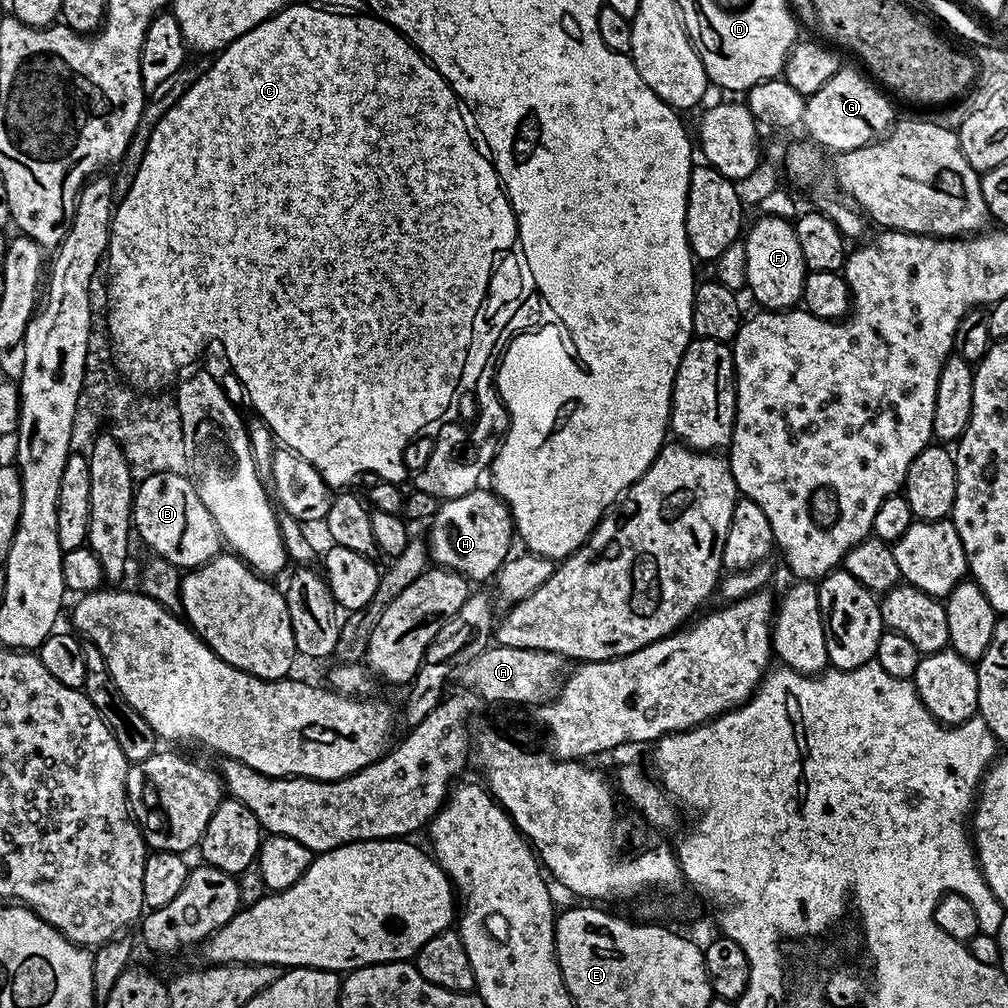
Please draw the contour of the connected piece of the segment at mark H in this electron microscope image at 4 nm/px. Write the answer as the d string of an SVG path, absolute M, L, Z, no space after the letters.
M484 486L475 488L470 494L462 494L462 498L443 501L437 507L427 528L426 541L431 559L439 567L449 568L469 582L475 582L475 580L491 581L513 551L511 548L512 540L514 544L514 529L510 510L495 492Z

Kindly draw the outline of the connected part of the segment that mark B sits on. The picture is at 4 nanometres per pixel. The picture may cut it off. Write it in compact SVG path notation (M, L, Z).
M158 472L143 477L134 488L132 523L139 543L141 540L152 554L170 562L178 570L201 568L221 555L222 537L218 526L210 510L202 506L202 498L198 498L188 476Z

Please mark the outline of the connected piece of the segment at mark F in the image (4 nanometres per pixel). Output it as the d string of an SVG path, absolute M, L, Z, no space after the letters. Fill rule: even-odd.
M761 215L747 225L743 233L744 249L746 250L746 270L744 279L747 291L752 291L754 299L760 303L759 307L764 310L792 310L801 303L804 295L804 278L806 269L802 258L802 246L798 243L795 223L791 220L783 220L777 216Z

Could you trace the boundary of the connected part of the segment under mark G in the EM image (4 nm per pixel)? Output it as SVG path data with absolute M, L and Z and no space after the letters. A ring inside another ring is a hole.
M842 66L836 71L834 78L830 78L830 82L822 86L822 90L807 97L803 131L812 135L809 136L811 143L829 153L832 151L832 154L839 154L874 144L893 127L893 101L863 71L860 72Z

